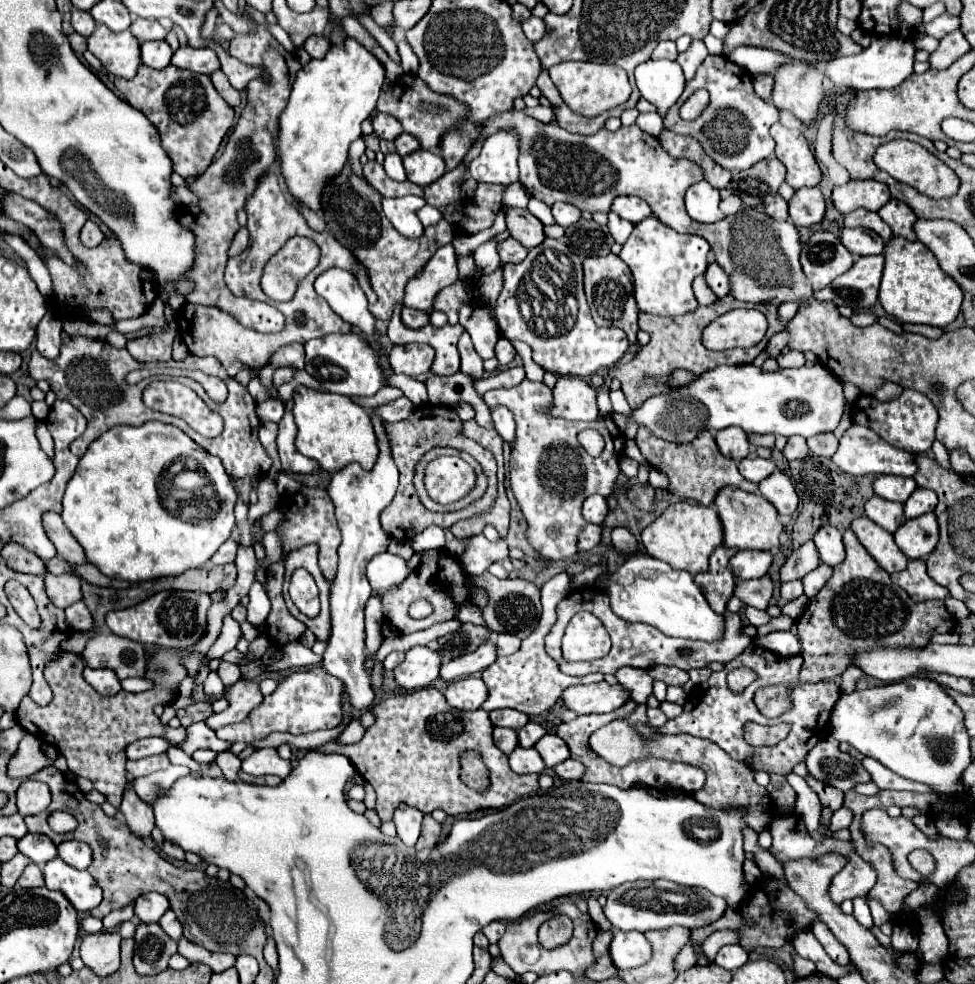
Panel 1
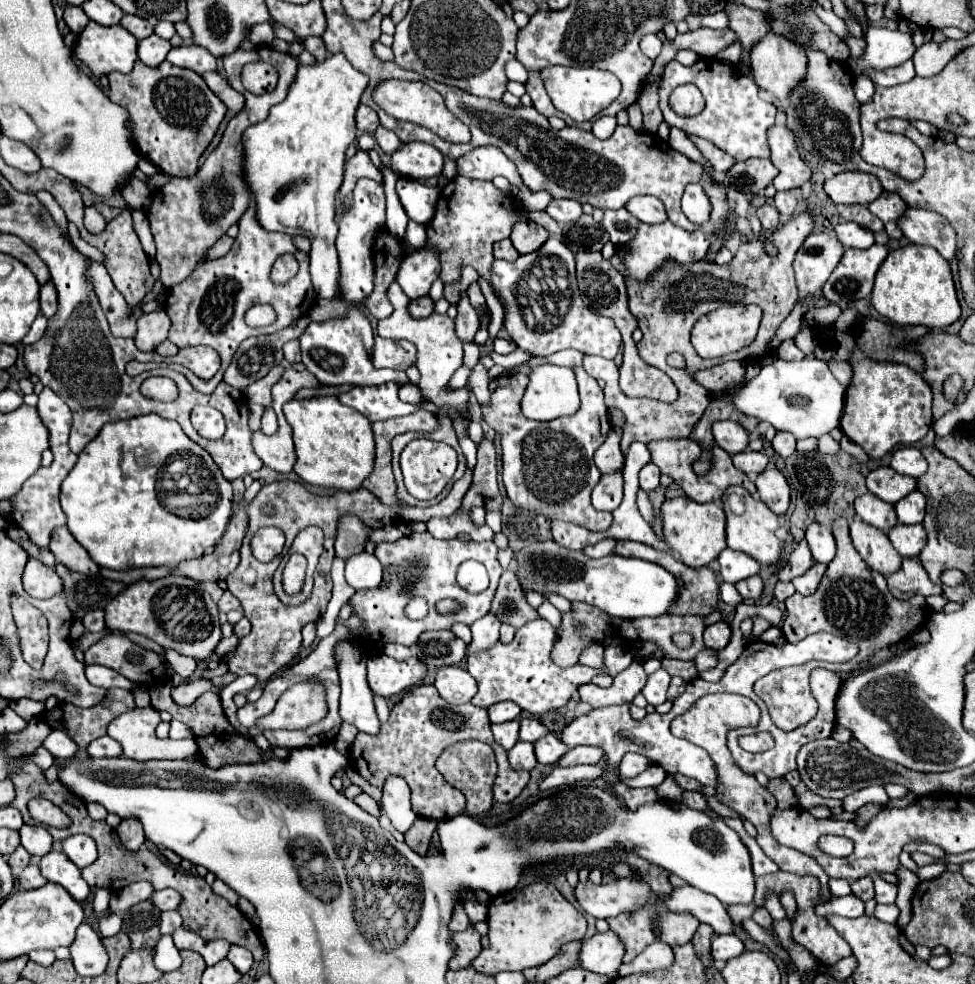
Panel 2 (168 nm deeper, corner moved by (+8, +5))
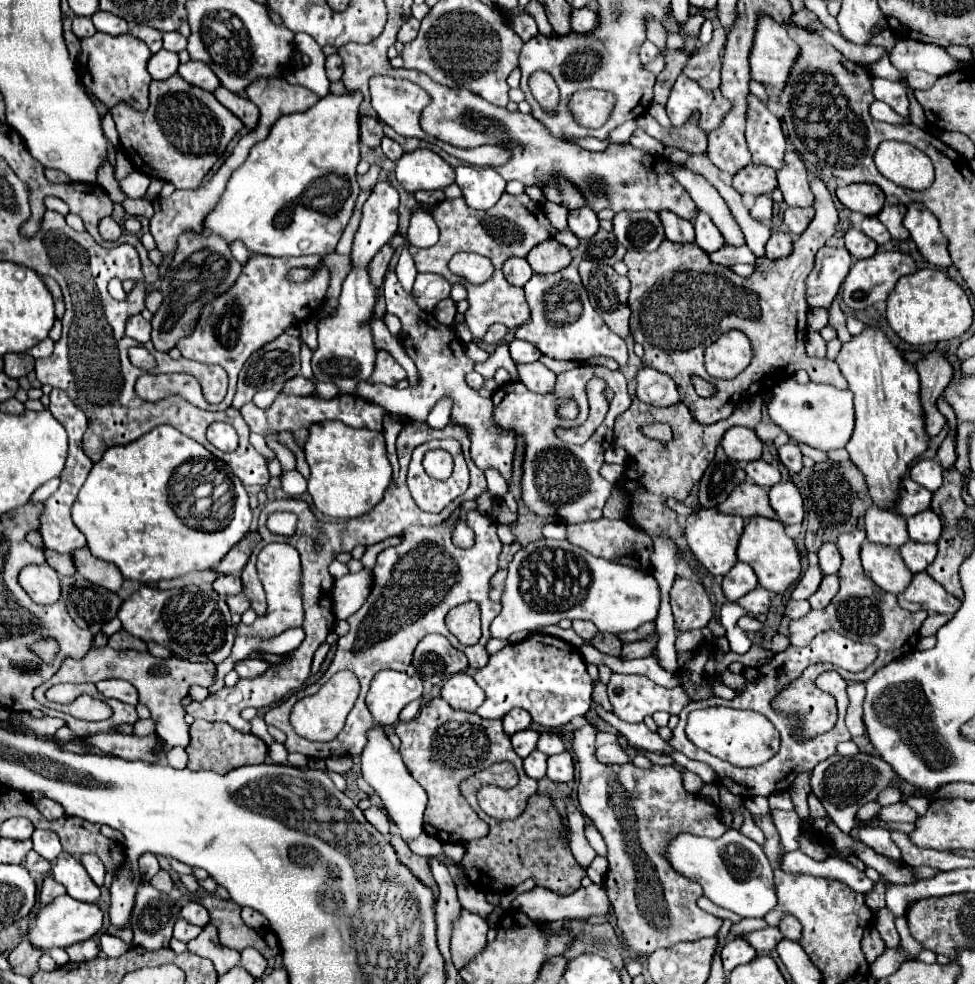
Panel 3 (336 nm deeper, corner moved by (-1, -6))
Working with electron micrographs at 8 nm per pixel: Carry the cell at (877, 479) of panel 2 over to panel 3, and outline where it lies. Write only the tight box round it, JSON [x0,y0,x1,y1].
[896,476,932,518]

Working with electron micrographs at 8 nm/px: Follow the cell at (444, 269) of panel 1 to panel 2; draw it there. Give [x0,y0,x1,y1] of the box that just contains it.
[397,247,439,299]

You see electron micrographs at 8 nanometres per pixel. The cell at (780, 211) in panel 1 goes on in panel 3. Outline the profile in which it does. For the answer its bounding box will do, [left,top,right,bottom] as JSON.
[766,232,792,260]

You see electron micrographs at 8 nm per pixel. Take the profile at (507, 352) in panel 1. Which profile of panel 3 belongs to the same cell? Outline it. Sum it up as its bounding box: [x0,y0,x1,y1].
[510,340,542,364]

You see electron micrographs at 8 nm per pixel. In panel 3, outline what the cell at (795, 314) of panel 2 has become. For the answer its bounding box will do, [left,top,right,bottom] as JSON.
[808,248,852,308]

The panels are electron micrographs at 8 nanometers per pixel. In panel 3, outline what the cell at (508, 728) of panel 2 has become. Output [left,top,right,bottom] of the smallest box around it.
[512,730,540,758]

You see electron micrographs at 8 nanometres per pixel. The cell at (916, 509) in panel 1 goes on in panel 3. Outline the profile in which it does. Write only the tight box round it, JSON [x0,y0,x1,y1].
[908,510,942,544]

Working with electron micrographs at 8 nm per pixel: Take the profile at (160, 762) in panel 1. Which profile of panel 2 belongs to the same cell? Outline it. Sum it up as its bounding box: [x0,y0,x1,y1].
[107,707,199,761]

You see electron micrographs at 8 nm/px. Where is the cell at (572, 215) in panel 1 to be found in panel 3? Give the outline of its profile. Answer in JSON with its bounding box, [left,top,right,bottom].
[568,208,598,240]

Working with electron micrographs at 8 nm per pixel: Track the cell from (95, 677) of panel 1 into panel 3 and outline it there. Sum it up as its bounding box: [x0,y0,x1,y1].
[96,680,138,706]

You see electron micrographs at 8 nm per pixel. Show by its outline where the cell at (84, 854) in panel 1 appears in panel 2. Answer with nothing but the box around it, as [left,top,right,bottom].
[61,835,97,867]

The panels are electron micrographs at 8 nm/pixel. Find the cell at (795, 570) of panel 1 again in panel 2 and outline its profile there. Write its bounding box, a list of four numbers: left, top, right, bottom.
[779,541,813,581]

